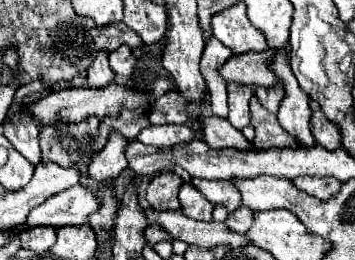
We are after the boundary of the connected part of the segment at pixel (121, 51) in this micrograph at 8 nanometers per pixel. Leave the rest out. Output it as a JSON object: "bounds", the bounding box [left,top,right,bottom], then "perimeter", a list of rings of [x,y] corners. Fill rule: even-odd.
{"bounds":[110,45,136,79],"perimeter":[[[120,45],[110,55],[110,67],[118,73],[120,79],[128,79],[136,67],[136,57],[132,55],[132,49],[128,45]]]}

